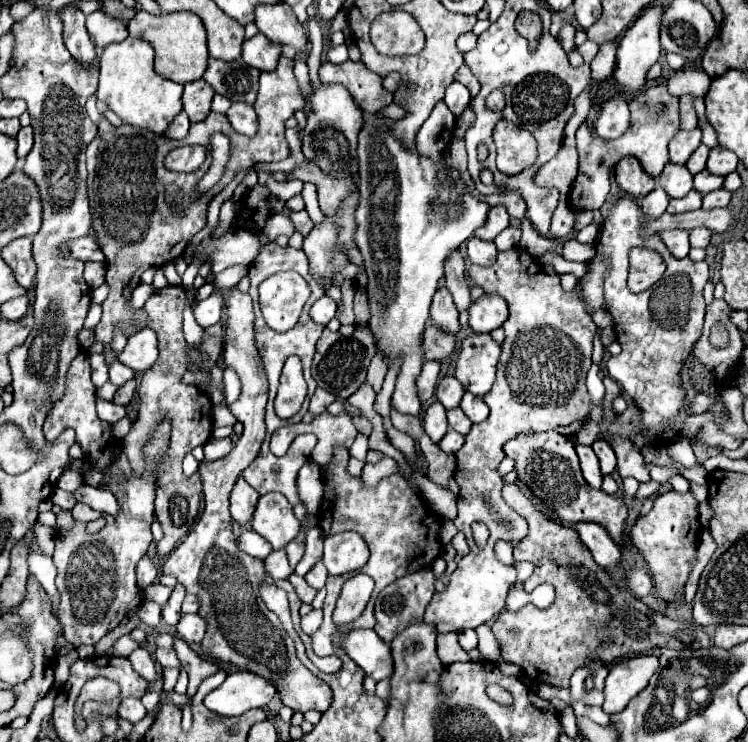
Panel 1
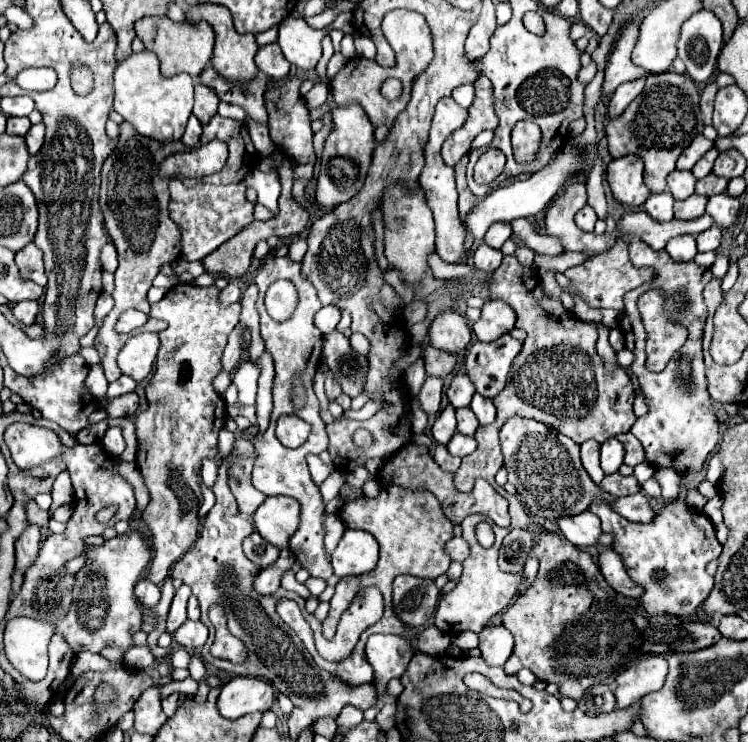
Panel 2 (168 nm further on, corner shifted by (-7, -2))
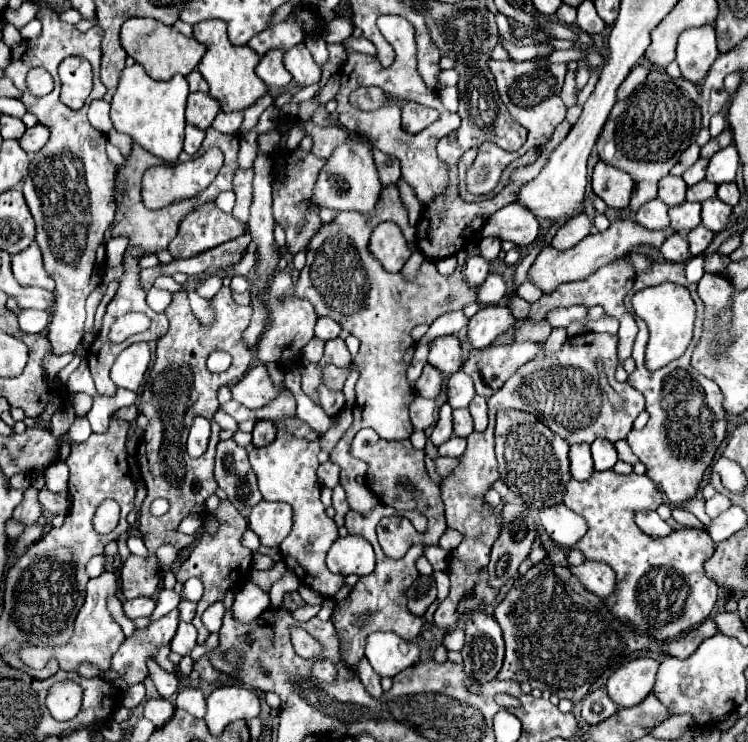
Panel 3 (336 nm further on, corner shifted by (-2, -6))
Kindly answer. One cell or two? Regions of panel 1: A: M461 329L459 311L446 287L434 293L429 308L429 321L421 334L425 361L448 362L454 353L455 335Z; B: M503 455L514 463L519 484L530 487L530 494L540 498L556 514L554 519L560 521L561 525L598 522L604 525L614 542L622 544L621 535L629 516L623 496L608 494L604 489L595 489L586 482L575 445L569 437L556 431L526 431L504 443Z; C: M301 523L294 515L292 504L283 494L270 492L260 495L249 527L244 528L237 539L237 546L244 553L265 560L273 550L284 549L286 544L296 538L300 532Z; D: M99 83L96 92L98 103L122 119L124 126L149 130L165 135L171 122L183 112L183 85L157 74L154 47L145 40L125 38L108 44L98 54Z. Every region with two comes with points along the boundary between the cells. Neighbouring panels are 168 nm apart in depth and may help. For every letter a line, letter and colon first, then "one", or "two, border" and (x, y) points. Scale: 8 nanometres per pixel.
A: two, border (430, 320), (436, 328), (454, 335)
B: one
C: two, border (248, 527), (259, 533), (273, 549)
D: one

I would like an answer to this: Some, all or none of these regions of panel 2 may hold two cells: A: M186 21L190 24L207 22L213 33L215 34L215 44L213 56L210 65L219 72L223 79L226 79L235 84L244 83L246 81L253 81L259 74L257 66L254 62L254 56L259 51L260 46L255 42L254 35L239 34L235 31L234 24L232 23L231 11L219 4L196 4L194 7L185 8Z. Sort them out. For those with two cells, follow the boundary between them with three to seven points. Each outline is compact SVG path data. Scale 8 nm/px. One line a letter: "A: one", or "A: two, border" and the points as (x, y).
A: one

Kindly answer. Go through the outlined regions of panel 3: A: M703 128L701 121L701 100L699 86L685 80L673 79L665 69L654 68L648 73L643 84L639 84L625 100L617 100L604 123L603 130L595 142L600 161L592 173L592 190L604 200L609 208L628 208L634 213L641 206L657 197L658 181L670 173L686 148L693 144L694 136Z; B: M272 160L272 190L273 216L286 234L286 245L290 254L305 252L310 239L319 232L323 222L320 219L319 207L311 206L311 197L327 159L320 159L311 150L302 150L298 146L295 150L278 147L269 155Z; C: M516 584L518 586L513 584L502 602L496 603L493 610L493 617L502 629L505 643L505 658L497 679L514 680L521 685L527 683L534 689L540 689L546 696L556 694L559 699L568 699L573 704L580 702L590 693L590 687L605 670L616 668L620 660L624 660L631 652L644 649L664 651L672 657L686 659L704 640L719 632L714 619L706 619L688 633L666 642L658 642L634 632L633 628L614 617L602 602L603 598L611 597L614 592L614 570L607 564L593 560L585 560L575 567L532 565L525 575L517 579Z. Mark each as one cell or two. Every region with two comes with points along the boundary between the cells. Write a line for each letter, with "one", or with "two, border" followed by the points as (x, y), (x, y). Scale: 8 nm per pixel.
A: two, border (600, 160), (618, 167), (633, 182), (634, 185), (628, 202), (629, 206)
B: one
C: two, border (570, 567), (569, 570), (577, 577), (579, 583), (601, 599)

